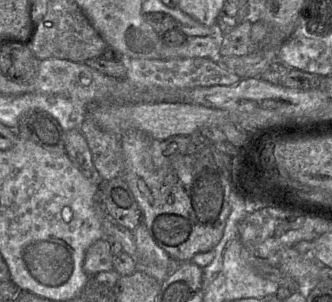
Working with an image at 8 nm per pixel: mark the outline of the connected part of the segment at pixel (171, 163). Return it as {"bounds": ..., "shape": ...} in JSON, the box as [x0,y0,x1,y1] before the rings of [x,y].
{"bounds":[121,130,235,263],"shape":[[[128,130],[121,136],[126,180],[141,212],[142,222],[155,243],[179,263],[190,262],[198,253],[213,250],[220,242],[231,212],[230,173],[235,148],[228,142],[214,144],[201,134],[177,135],[156,140],[141,130]]]}

